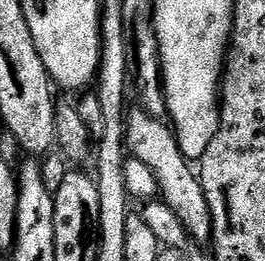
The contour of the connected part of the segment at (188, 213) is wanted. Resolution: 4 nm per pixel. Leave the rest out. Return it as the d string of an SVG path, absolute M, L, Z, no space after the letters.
M129 108L126 113L124 122L124 144L127 152L133 158L142 163L146 163L146 167L150 167L150 171L154 171L154 179L160 188L158 197L165 205L170 207L170 211L174 211L174 215L178 215L178 219L182 219L182 227L186 227L189 238L198 243L208 243L212 240L212 216L210 215L210 203L206 203L206 191L202 191L202 183L199 176L194 172L193 162L190 162L182 155L182 147L178 147L176 142L176 134L167 120L155 117L147 113L144 108Z

